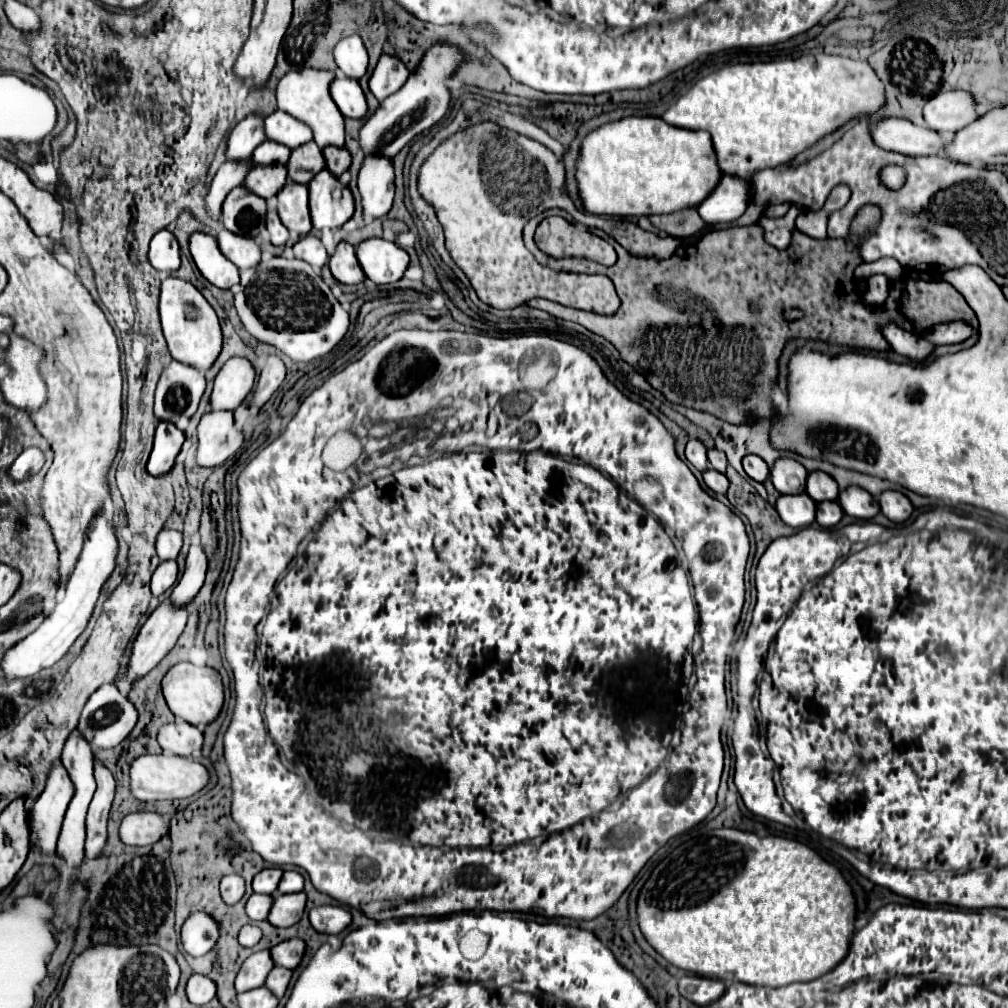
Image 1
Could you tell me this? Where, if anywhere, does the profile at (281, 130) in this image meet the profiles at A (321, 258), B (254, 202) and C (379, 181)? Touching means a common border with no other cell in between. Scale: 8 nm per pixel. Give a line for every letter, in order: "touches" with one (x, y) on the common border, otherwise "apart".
A: apart
B: apart
C: apart

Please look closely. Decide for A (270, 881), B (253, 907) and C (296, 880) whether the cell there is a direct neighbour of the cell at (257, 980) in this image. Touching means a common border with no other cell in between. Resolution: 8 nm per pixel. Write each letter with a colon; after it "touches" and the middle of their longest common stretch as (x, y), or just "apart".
A: apart
B: apart
C: apart

